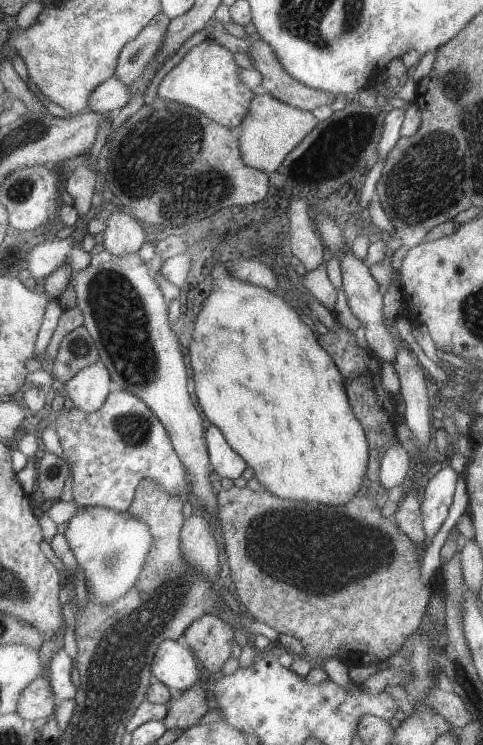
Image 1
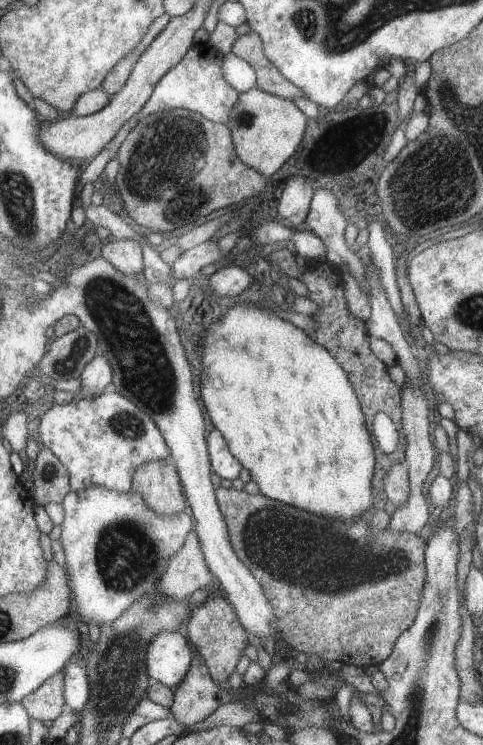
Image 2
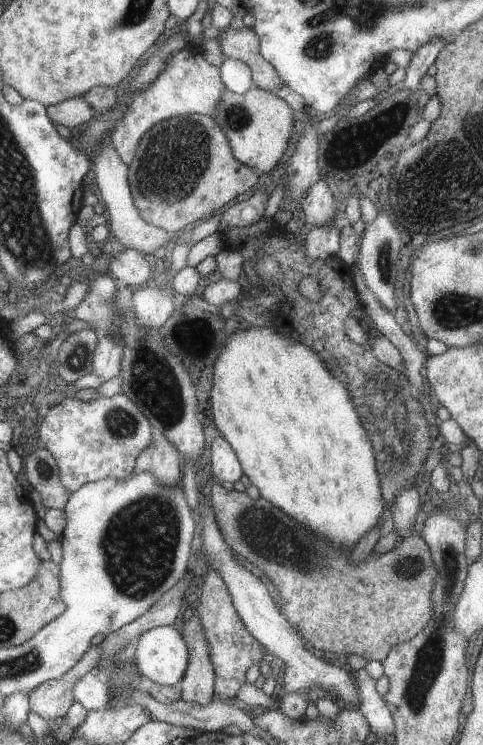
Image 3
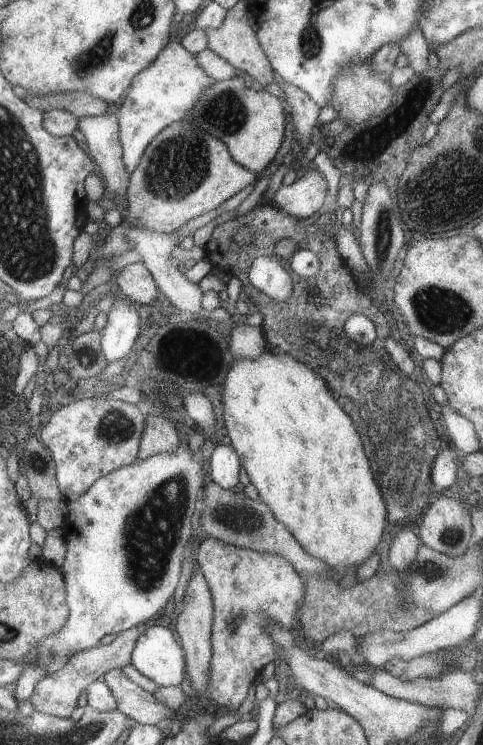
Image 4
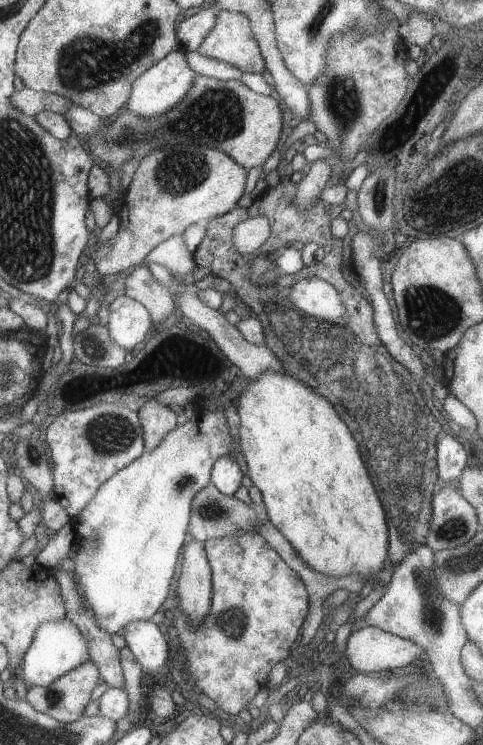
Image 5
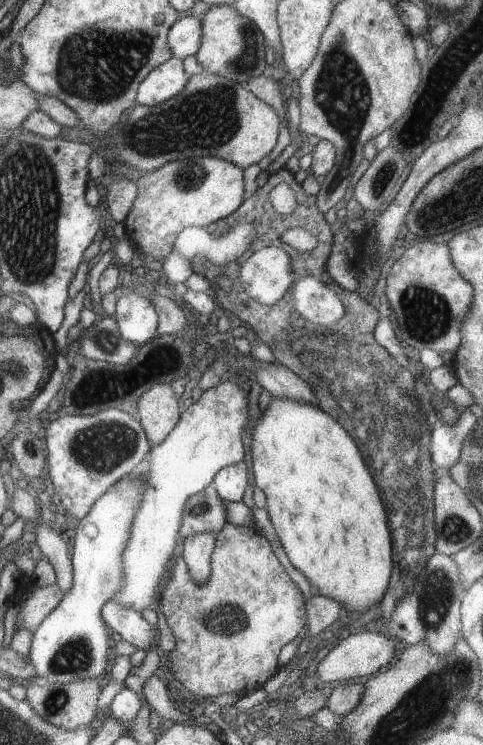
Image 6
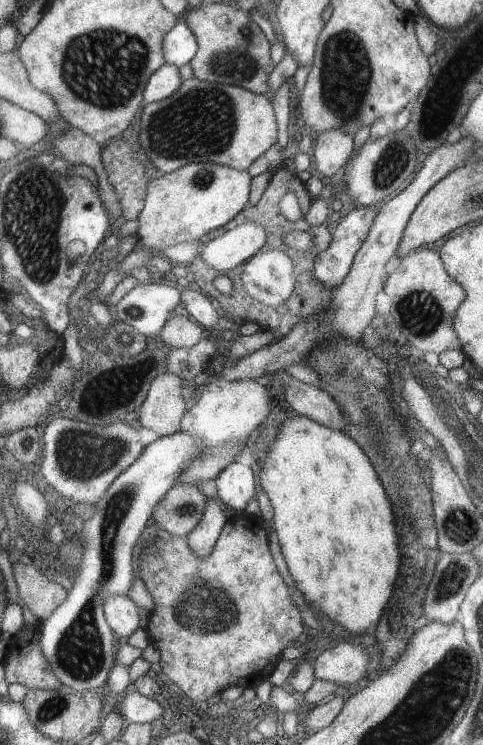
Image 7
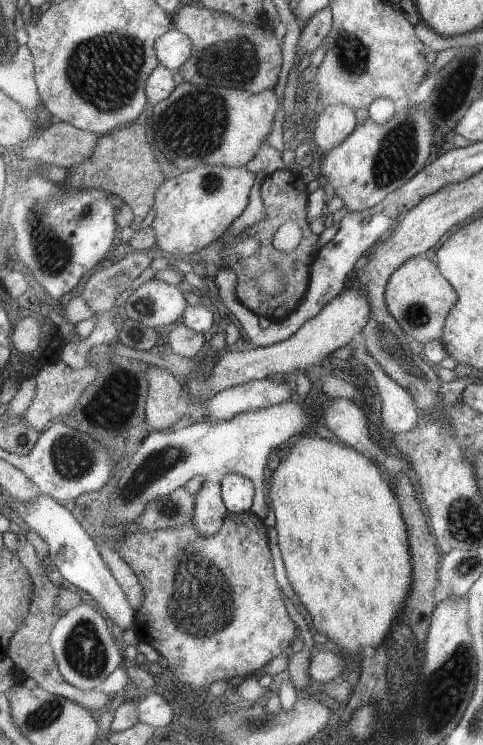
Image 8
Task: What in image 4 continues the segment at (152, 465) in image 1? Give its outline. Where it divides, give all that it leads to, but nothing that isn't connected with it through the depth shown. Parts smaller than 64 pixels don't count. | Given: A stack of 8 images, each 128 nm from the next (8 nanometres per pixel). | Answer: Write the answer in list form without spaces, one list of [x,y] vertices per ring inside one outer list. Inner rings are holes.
[[[83,398],[55,409],[45,426],[39,431],[41,441],[55,461],[55,482],[58,483],[61,498],[67,503],[75,502],[98,478],[123,466],[130,465],[138,458],[138,445],[141,444],[142,432],[146,428],[146,417],[134,404],[103,398]]]

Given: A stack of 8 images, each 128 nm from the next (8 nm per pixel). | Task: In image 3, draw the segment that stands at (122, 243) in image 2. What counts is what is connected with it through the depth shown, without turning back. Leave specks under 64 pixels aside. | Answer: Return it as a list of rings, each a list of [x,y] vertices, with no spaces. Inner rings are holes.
[[[133,249],[114,252],[109,262],[109,272],[119,284],[143,287],[151,283],[153,268],[151,260]]]

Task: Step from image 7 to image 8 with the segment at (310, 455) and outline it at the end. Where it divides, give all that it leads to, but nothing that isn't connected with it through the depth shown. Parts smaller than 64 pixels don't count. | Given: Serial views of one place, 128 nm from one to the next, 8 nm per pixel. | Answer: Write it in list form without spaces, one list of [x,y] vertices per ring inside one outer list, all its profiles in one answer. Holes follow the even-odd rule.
[[[309,432],[297,436],[281,463],[275,470],[268,472],[269,480],[269,500],[273,506],[275,516],[275,532],[277,532],[277,544],[283,556],[283,564],[287,570],[289,584],[293,586],[295,595],[299,596],[298,600],[304,612],[304,621],[311,630],[316,630],[329,638],[341,652],[347,657],[347,652],[357,652],[357,650],[375,650],[377,646],[383,644],[385,634],[389,632],[389,626],[393,624],[397,612],[407,604],[407,592],[411,584],[411,560],[407,556],[407,542],[405,542],[405,524],[399,516],[399,508],[395,502],[395,496],[390,489],[389,483],[379,474],[378,467],[374,465],[364,454],[359,454],[358,450],[351,448],[348,444],[340,442],[331,442],[319,438],[316,434]]]

